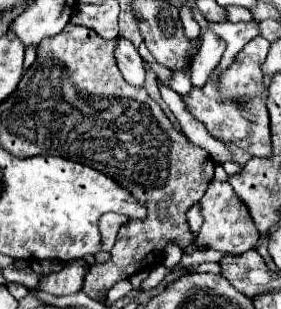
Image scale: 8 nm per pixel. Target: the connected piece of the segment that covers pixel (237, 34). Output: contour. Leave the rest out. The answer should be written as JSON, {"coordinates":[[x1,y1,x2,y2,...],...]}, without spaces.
{"coordinates":[[251,20,251,22,239,22,239,24,231,24,231,22,225,22,225,24,217,24,217,22,209,22,209,28,221,36,225,42,227,42,227,54,223,56,223,60,219,62,217,66,217,74,225,72,237,58,237,54,241,52,241,48,251,42,253,38,261,36,261,30,259,30,259,22,257,20]]}

